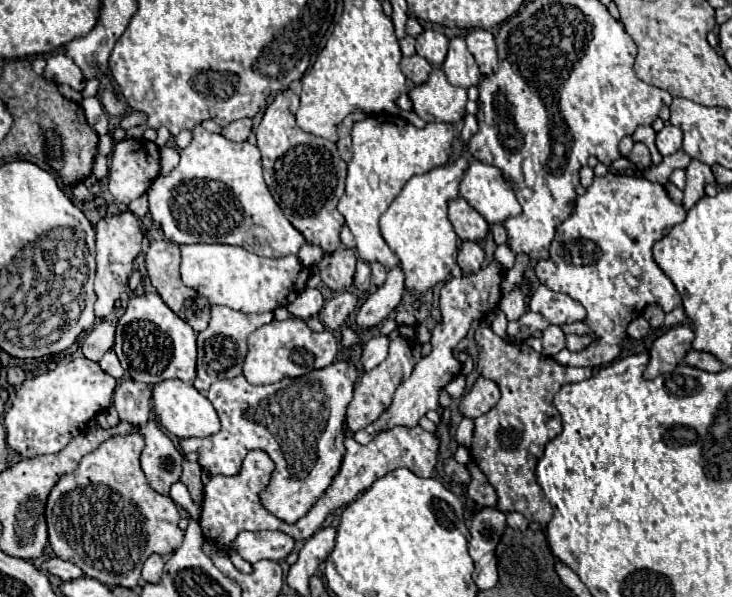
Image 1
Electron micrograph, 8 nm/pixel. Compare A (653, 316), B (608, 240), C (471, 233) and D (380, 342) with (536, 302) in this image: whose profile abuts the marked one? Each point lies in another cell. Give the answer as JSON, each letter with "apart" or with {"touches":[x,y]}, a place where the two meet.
{"A":"apart","B":{"touches":[568,296]},"C":"apart","D":"apart"}

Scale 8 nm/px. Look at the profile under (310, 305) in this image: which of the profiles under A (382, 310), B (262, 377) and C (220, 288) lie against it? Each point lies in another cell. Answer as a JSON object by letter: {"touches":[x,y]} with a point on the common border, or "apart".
{"A":"apart","B":{"touches":[298,317]},"C":{"touches":[296,297]}}

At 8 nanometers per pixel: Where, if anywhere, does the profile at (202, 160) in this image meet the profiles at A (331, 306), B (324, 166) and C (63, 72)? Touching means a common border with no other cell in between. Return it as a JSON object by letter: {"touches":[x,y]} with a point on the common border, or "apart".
{"A":"apart","B":{"touches":[274,199]},"C":"apart"}

